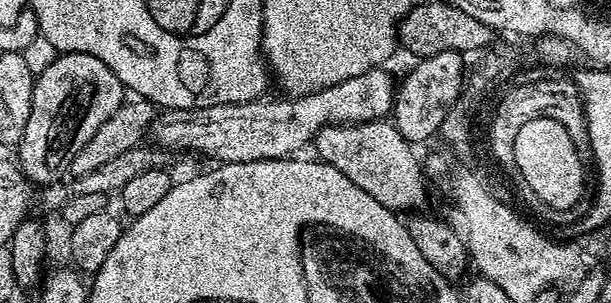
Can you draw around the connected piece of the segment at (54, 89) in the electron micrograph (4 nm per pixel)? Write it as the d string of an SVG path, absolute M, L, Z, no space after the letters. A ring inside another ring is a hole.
M76 51L56 54L53 65L49 65L40 75L35 76L33 105L29 109L29 121L25 124L25 133L21 137L21 141L17 144L17 152L19 151L17 163L23 174L35 185L60 182L64 178L63 174L68 174L75 154L89 141L89 137L93 137L93 133L97 133L97 129L101 129L101 125L105 125L105 121L109 121L109 117L113 117L113 113L117 113L117 109L123 102L125 102L125 88L123 83L115 76L113 69L109 69L109 65L105 65L105 61L97 61L97 57L86 55L85 53L77 53Z

